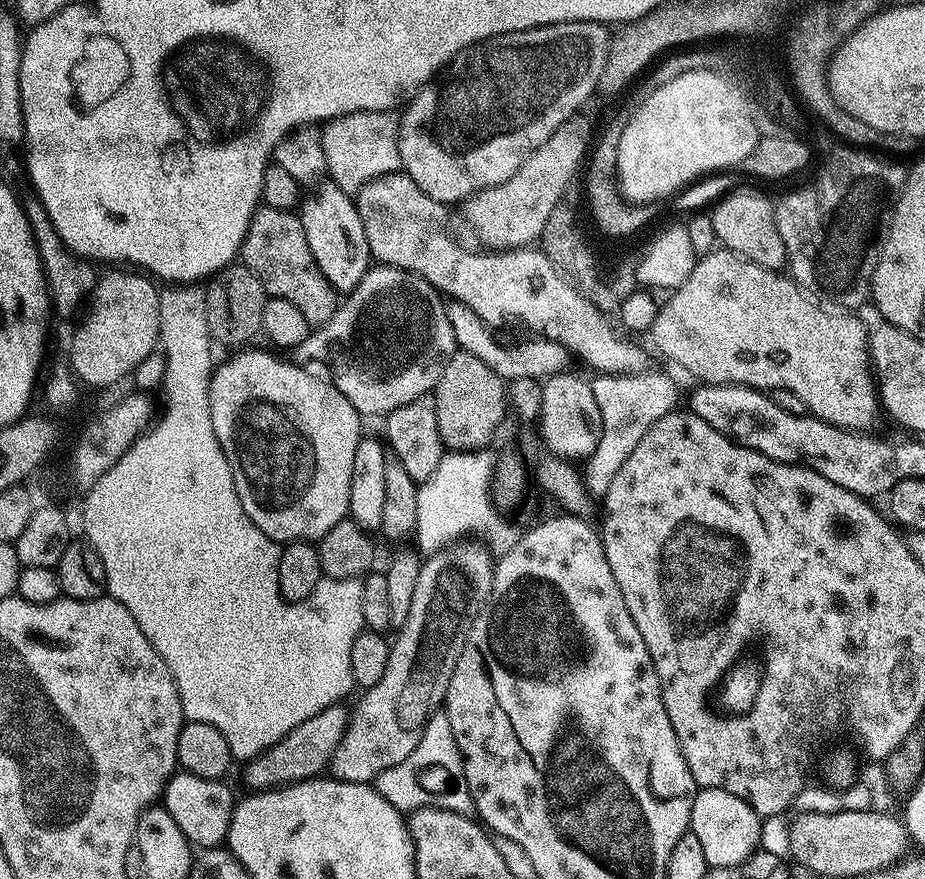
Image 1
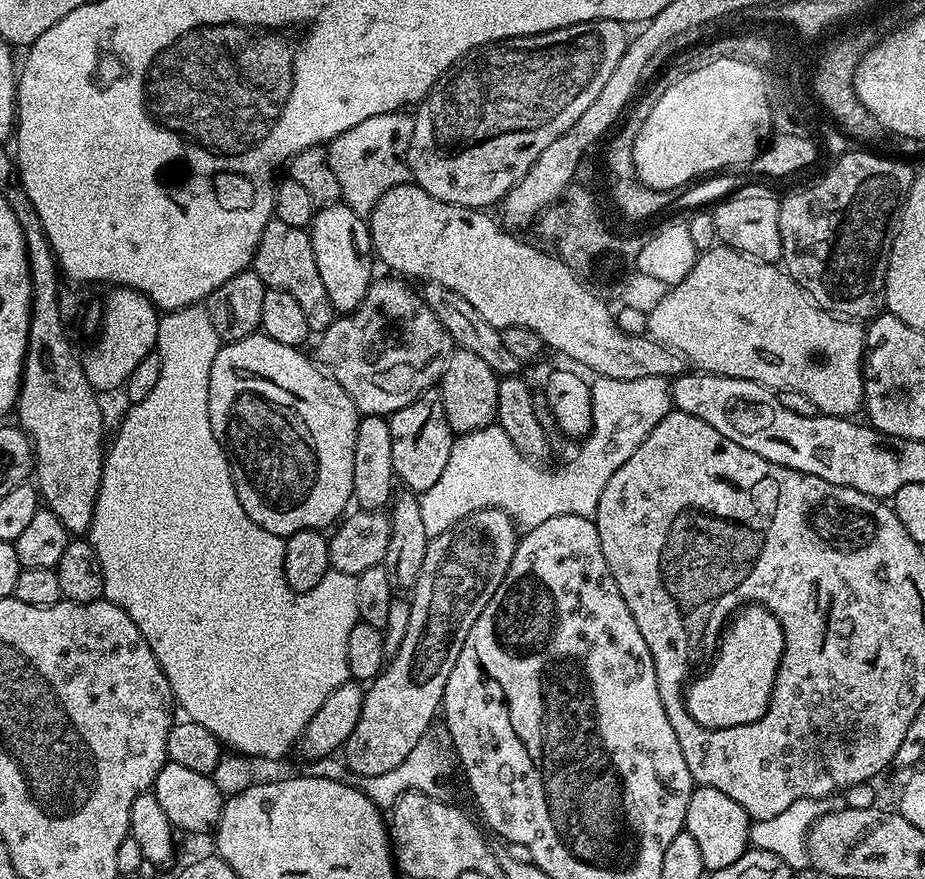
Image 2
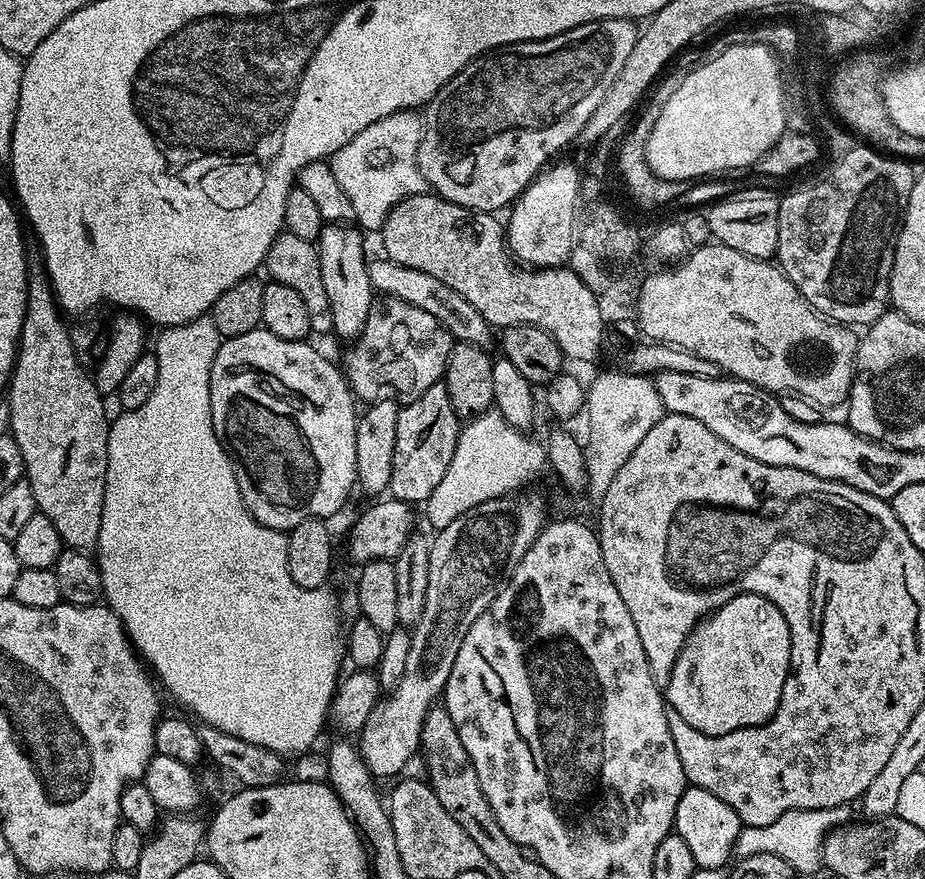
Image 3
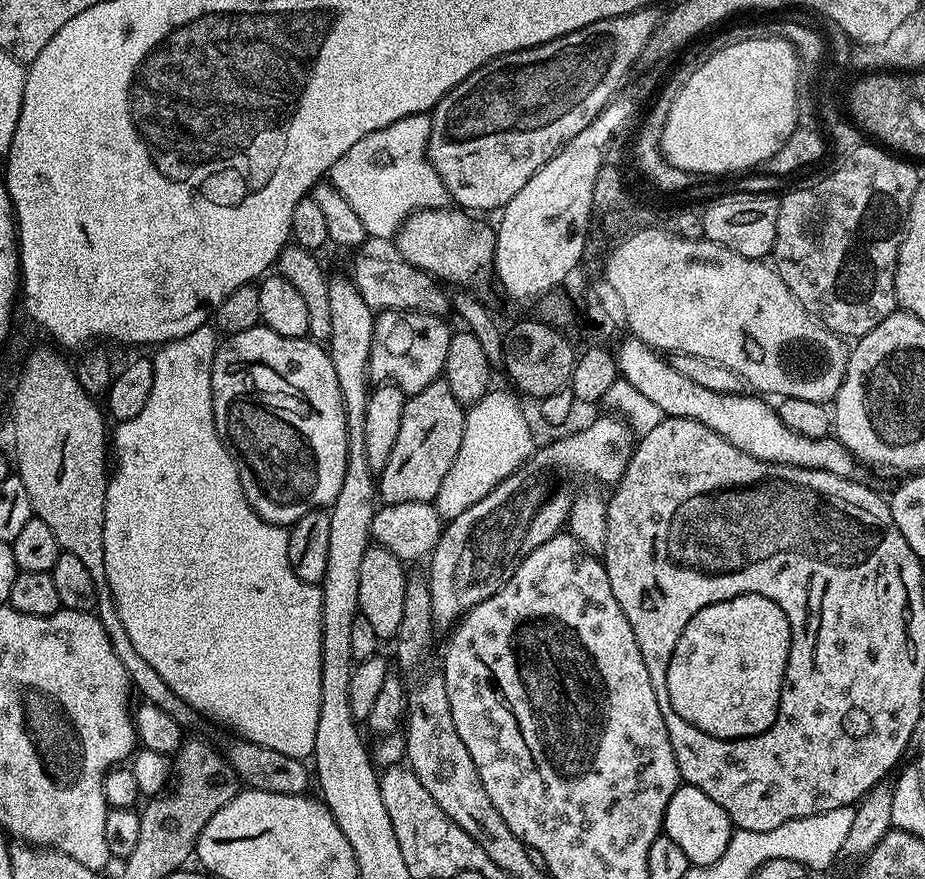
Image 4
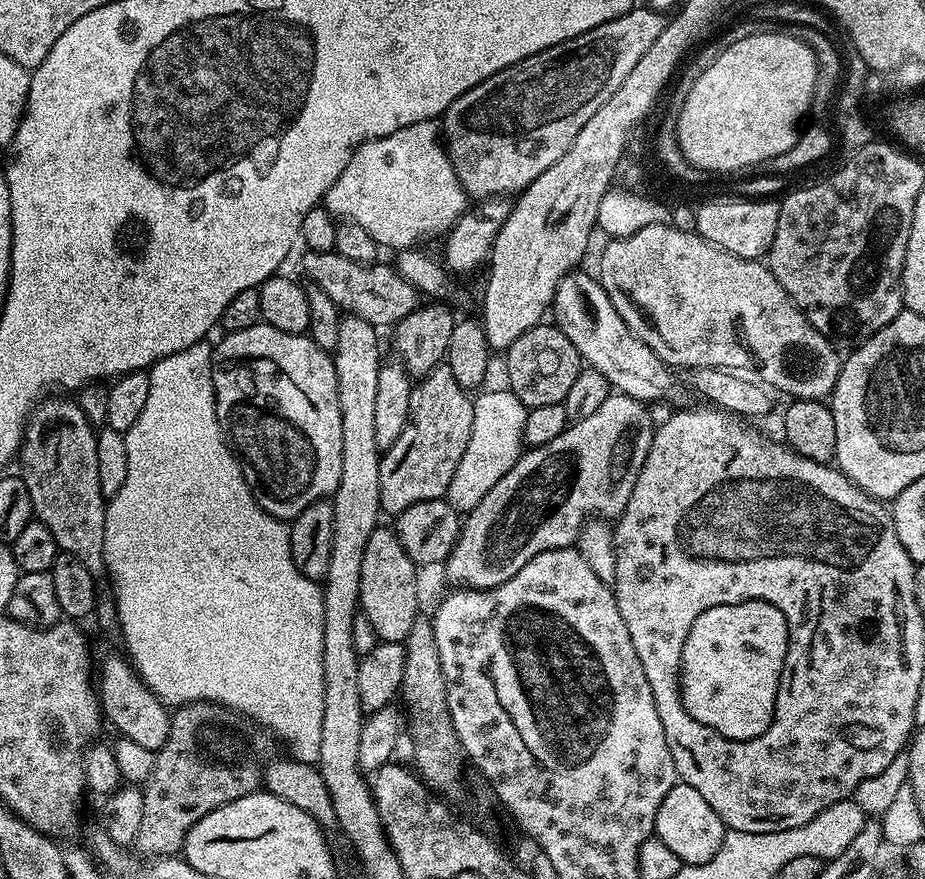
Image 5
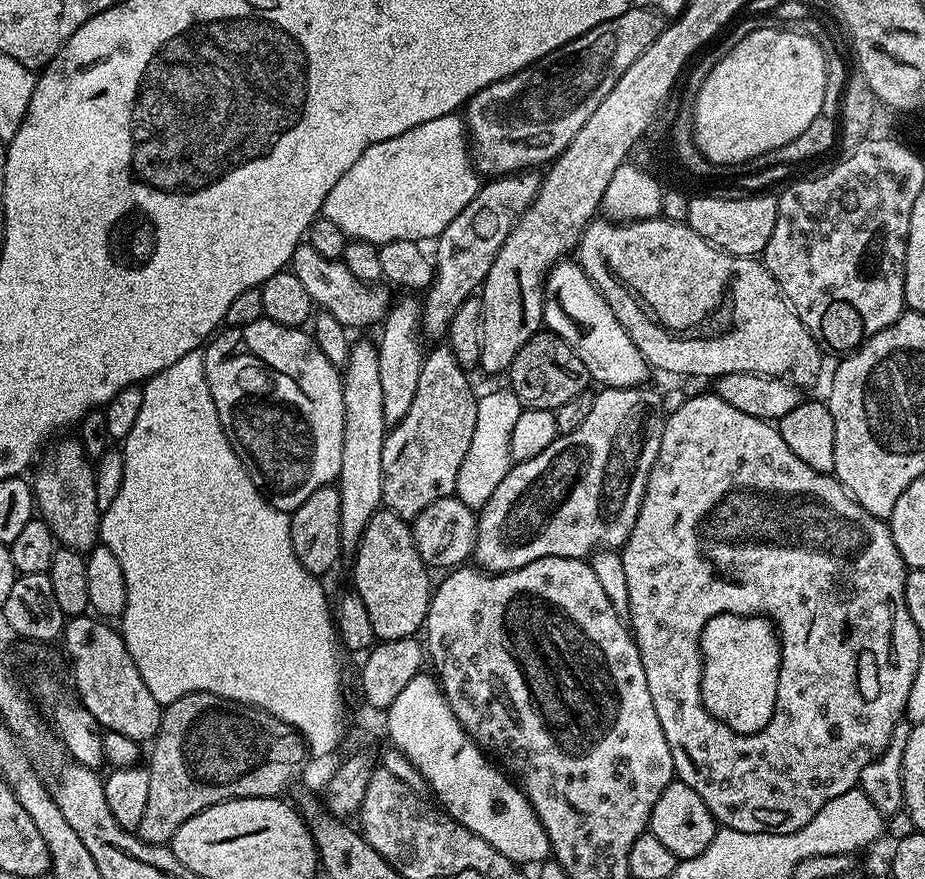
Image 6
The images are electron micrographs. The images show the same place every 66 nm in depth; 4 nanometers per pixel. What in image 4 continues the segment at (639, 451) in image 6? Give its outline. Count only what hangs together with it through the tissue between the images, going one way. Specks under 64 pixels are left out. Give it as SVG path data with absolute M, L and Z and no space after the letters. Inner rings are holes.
M604 414L593 424L548 444L545 448L537 447L532 455L514 474L510 474L501 484L494 486L482 502L474 502L470 510L458 514L458 518L447 521L444 533L430 557L432 569L426 572L430 598L434 606L434 618L437 622L452 620L456 622L474 606L486 602L514 574L520 562L527 558L542 542L550 542L567 525L568 515L572 509L573 500L577 499L576 483L583 476L589 476L600 484L615 486L626 474L626 468L632 458L634 447L634 432L627 419L616 414Z

